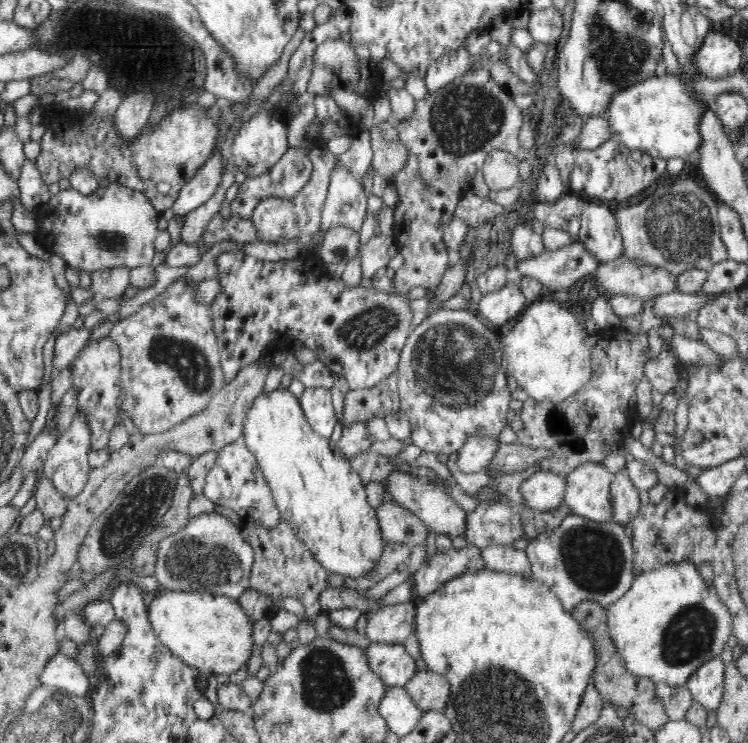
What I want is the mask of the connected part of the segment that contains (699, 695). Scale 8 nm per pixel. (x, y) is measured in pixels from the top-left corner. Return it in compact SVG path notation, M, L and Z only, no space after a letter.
M721 657L712 658L712 660L704 662L698 670L695 670L686 682L686 686L692 693L692 698L705 706L709 712L716 710L722 702L724 664Z

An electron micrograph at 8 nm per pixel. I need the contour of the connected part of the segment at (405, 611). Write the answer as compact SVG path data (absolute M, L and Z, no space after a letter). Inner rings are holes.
M413 600L370 612L364 635L372 643L404 645L415 632L415 605Z

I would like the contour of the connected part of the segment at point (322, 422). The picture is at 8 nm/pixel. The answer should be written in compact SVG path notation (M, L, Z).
M321 386L318 388L306 387L298 401L306 415L306 421L314 432L323 438L331 437L338 419L334 407L332 407L330 389Z

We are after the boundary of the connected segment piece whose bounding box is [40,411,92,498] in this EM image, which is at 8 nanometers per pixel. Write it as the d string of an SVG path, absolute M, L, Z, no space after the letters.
M77 412L69 428L65 430L62 437L54 444L54 447L48 453L47 459L40 472L43 476L52 481L58 492L61 492L65 498L74 498L78 496L88 482L88 476L92 468L88 463L88 453L90 452L90 427L87 418L83 412Z

